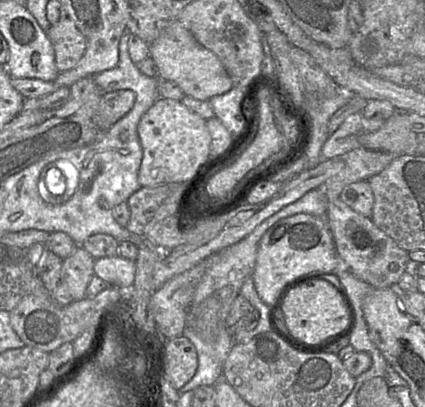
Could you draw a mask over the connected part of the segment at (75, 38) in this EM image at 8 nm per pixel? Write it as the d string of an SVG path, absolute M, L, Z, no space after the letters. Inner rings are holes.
M68 17L50 25L47 35L54 49L59 73L73 69L85 53L85 36Z

